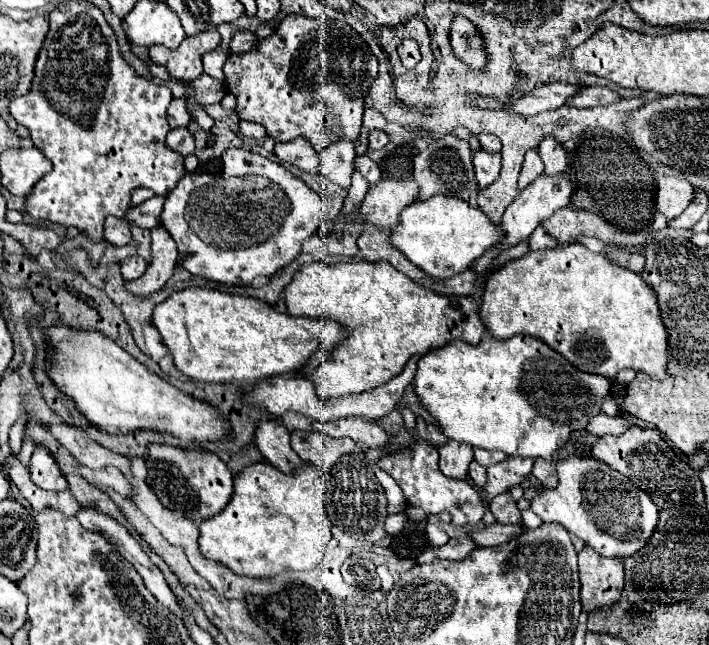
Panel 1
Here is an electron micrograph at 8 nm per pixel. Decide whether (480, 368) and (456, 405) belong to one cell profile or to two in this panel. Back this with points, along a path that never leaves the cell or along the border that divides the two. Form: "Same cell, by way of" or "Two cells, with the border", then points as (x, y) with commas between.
Same cell, by way of (471, 393)

